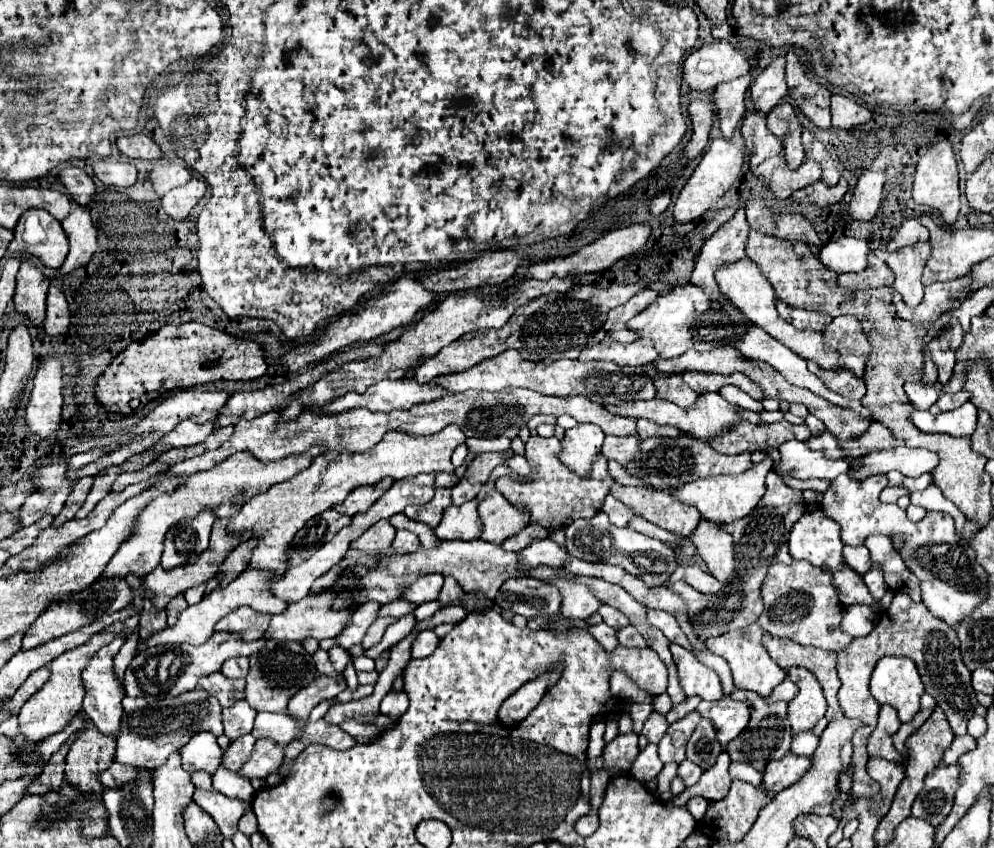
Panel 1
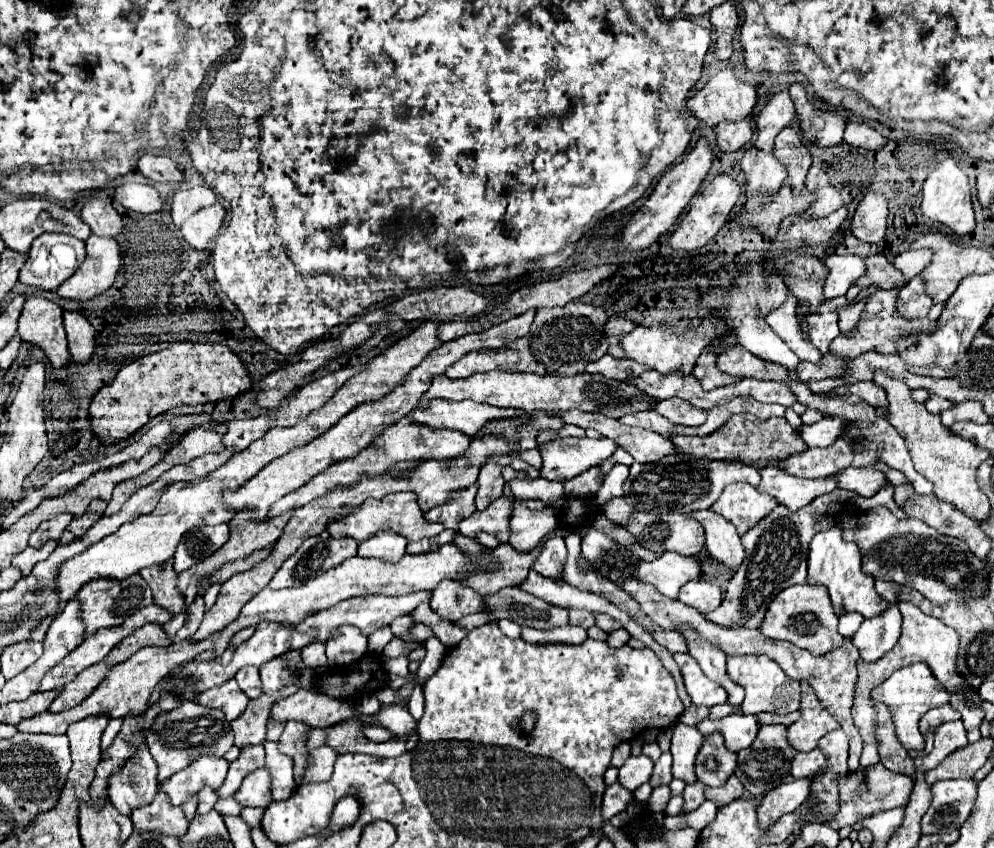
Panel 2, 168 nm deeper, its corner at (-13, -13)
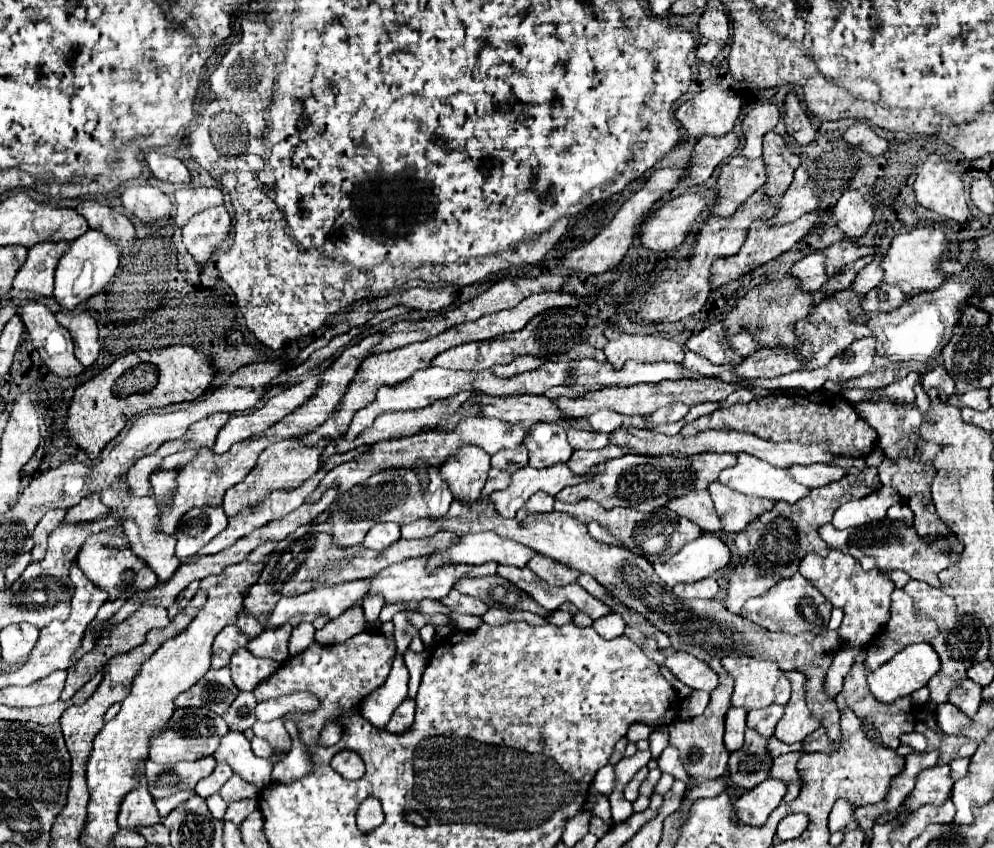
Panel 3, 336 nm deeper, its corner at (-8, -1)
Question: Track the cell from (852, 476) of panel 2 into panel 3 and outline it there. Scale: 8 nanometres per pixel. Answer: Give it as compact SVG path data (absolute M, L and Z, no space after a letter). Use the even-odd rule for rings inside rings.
M812 464L812 466L796 466L788 468L792 478L808 488L820 488L830 482L842 480L846 476L846 470L832 464Z

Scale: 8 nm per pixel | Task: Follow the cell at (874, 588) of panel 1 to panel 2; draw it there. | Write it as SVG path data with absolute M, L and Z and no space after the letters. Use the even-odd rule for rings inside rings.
M891 604L881 616L865 620L861 628L851 636L853 644L859 648L863 662L877 662L885 652L889 652L899 640L901 614L897 604Z

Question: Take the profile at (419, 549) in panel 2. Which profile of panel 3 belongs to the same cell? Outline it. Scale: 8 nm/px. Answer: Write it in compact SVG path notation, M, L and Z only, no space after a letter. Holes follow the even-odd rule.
M452 502L450 510L446 516L440 520L416 520L408 526L402 526L402 538L404 540L420 540L436 534L438 530L448 530L454 534L464 534L464 532L480 532L480 530L492 530L502 538L516 540L524 546L530 546L532 550L552 556L554 560L562 562L564 566L576 568L578 572L592 574L608 592L612 592L622 604L628 608L640 612L646 620L650 620L658 630L666 632L672 640L672 646L676 650L690 652L692 656L700 660L710 660L710 658L724 658L724 656L760 656L760 658L774 658L780 662L780 668L784 670L798 670L804 672L808 682L806 682L806 700L808 708L814 716L820 716L822 726L828 728L828 736L832 740L840 740L840 712L836 708L836 702L826 694L824 690L824 676L832 664L834 654L840 650L842 638L838 636L838 630L834 632L820 632L820 634L782 634L782 632L770 632L764 630L740 614L732 614L724 608L722 602L718 600L684 600L676 598L672 594L672 588L668 588L654 572L652 564L630 552L628 548L620 546L608 546L602 542L596 542L588 530L586 524L574 516L568 516L564 512L548 512L540 516L530 516L528 520L516 524L516 520L504 520L502 516L496 516L492 508L464 508L462 504Z

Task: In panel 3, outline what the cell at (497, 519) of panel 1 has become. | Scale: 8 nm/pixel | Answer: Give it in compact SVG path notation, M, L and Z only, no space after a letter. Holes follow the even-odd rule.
M538 492L536 496L532 496L532 498L518 510L516 520L522 522L522 520L526 520L526 518L532 516L532 514L538 514L538 512L552 512L552 510L554 510L552 506L554 506L554 498L548 496L548 494L544 494L544 492Z

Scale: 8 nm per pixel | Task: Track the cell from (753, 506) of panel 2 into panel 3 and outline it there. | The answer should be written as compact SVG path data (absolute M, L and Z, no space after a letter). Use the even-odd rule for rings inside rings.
M712 482L708 486L708 492L714 500L720 520L724 522L726 532L734 532L734 534L740 532L752 518L760 516L764 510L770 510L774 506L772 500L740 494L720 482Z

